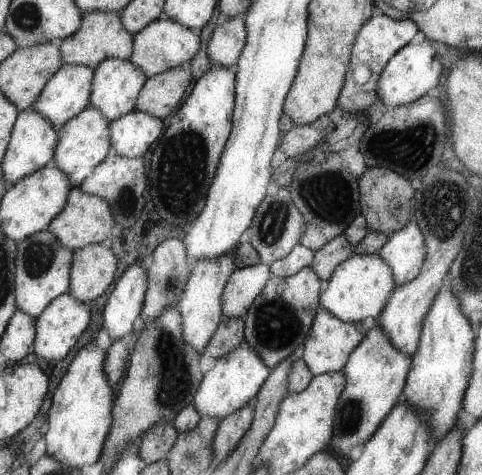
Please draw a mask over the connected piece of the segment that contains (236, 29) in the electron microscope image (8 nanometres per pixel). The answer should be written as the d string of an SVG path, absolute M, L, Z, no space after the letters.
M246 16L226 19L212 32L206 48L210 62L234 69L248 41Z

